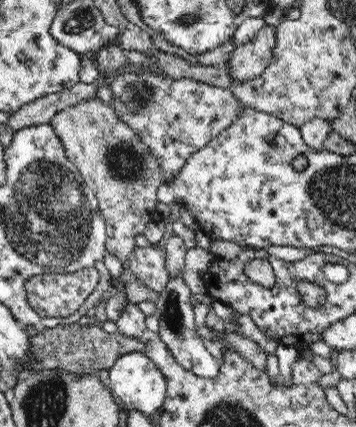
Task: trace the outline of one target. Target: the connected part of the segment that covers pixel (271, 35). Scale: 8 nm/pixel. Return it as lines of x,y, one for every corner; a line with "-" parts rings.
264,25
254,40
237,46
226,65
233,83
250,82
266,70
272,60
272,47
275,45
276,28

